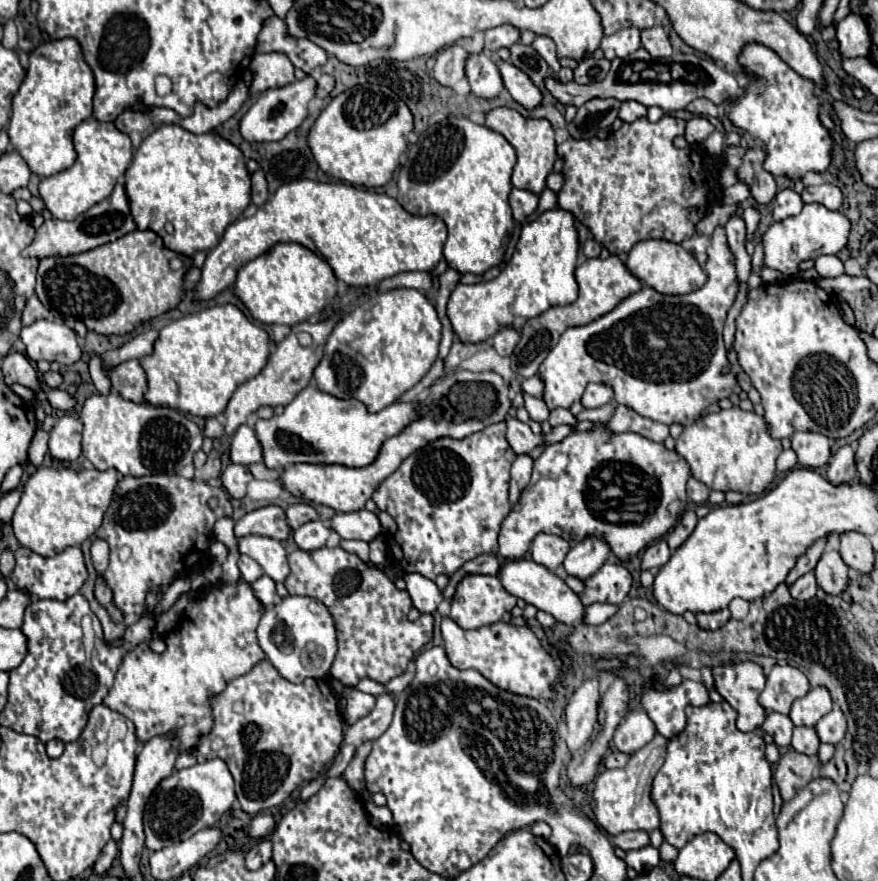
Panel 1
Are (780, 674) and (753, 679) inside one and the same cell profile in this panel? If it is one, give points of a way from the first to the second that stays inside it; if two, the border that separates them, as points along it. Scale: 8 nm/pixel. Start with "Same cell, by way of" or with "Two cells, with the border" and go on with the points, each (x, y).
Two cells, with the border (766, 674), (766, 685), (763, 691), (761, 691), (758, 700), (759, 703), (763, 706), (763, 709), (765, 709), (767, 713)

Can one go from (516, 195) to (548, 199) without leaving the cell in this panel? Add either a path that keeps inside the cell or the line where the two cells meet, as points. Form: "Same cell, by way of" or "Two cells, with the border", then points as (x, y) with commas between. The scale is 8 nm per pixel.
Two cells, with the border (526, 222), (528, 217), (531, 216), (537, 210), (539, 196)

